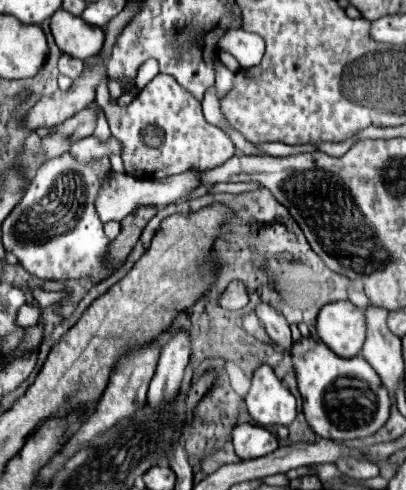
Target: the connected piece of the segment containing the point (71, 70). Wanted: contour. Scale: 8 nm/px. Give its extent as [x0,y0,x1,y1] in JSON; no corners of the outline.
[58,54,84,80]

